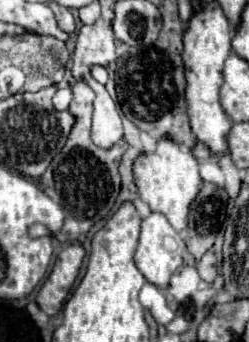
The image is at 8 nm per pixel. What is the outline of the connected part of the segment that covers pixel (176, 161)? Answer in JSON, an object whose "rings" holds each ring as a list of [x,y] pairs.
{"rings":[[[160,138],[156,150],[150,154],[140,154],[134,160],[134,184],[138,188],[140,198],[150,206],[152,212],[160,212],[168,218],[168,222],[176,230],[184,230],[188,222],[188,208],[190,202],[196,198],[202,178],[198,174],[198,160],[192,154],[192,148],[184,144],[176,144],[170,138]]]}

